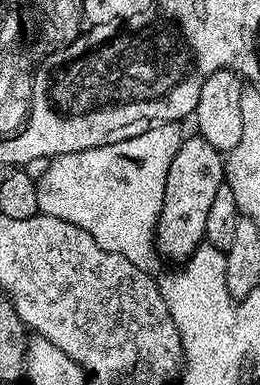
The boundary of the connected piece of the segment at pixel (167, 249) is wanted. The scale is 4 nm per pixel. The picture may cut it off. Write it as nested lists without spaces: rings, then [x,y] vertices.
[[[198,135],[184,136],[173,163],[169,163],[169,175],[165,179],[165,199],[161,203],[159,222],[155,224],[155,248],[160,258],[168,257],[171,263],[182,263],[205,241],[205,218],[217,187],[225,183],[225,157],[213,143]]]

